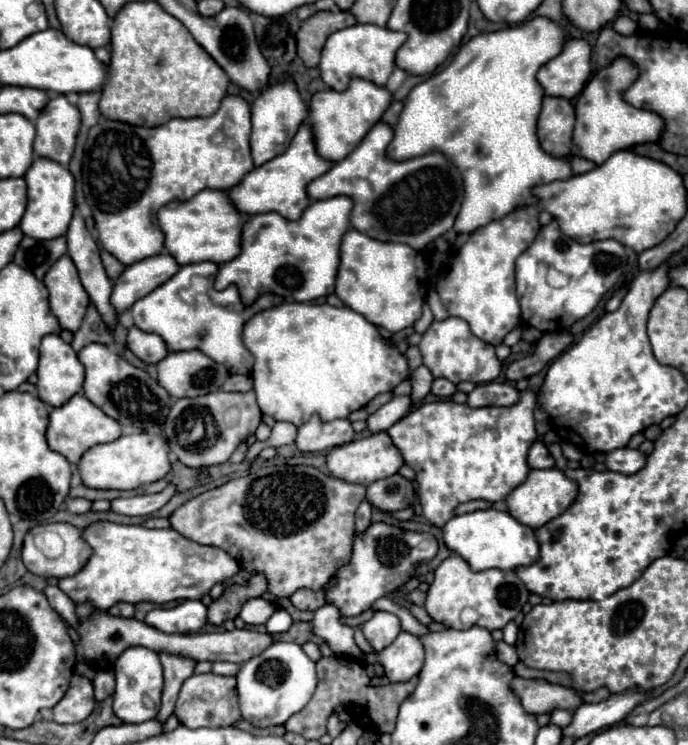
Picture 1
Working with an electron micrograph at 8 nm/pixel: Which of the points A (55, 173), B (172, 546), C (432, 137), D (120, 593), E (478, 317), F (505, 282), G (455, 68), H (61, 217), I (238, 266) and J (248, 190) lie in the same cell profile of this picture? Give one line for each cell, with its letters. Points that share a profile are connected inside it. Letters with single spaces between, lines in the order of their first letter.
A H
B D
C G
E F
I
J

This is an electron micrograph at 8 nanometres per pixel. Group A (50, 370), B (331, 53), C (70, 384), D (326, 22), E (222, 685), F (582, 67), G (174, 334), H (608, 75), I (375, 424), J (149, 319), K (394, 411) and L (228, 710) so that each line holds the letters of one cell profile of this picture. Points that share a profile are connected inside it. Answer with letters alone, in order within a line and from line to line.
A C
B
D
E L
F
G J
H
I K

